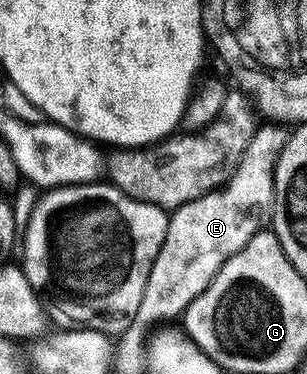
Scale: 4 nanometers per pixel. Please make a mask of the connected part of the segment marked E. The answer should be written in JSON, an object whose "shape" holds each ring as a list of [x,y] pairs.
{"shape":[[[272,124],[257,127],[248,146],[245,147],[244,154],[241,155],[237,166],[234,167],[232,175],[229,176],[225,184],[175,209],[169,215],[168,233],[165,234],[164,244],[160,248],[156,262],[153,263],[152,270],[149,271],[141,304],[129,323],[131,326],[126,338],[130,343],[140,343],[139,345],[141,345],[155,327],[154,323],[176,315],[179,317],[185,313],[187,306],[210,284],[212,277],[215,276],[227,258],[242,249],[247,244],[248,238],[254,236],[261,229],[263,225],[261,222],[265,216],[267,219],[273,205],[274,159],[283,148],[286,138],[287,133],[283,127]]]}

